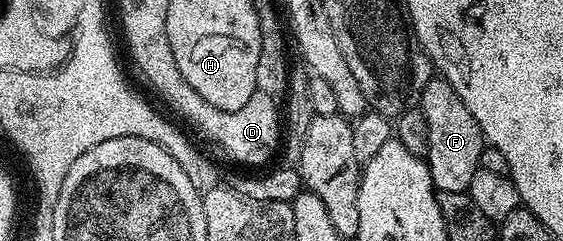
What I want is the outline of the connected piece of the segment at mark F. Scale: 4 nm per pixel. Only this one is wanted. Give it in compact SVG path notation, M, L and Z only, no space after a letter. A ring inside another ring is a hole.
M440 75L430 76L429 82L421 92L419 108L423 111L423 119L427 119L427 143L429 144L427 164L431 171L434 189L443 193L466 192L475 171L481 168L481 152L487 144L479 123L475 123L475 115L467 111L455 87L451 87L451 83L447 83Z

